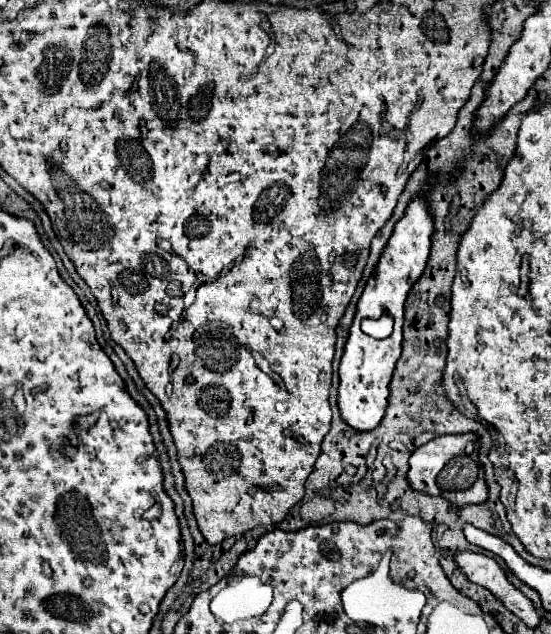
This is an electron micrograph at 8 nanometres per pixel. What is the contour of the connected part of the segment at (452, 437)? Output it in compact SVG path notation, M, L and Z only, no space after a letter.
M474 432L466 434L442 434L420 446L410 456L410 470L408 480L414 490L432 494L432 496L444 496L446 500L454 502L454 506L462 508L468 504L484 504L488 500L488 486L482 474L482 468L478 472L478 478L470 482L470 458L478 462L478 436Z

